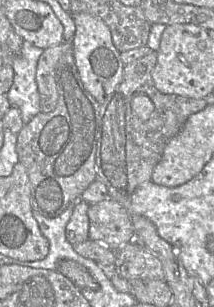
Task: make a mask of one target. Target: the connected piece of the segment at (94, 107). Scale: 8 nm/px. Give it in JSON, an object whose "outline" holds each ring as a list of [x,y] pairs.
{"outline":[[[66,42],[68,48],[55,68],[58,91],[55,109],[48,113],[38,113],[17,134],[16,151],[29,177],[31,208],[46,218],[59,216],[72,202],[81,199],[83,191],[97,178],[96,154],[102,131],[101,104],[86,90],[75,64],[72,42]]]}

